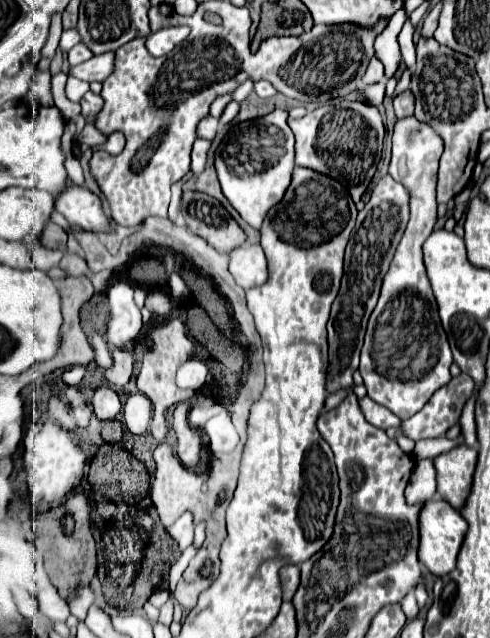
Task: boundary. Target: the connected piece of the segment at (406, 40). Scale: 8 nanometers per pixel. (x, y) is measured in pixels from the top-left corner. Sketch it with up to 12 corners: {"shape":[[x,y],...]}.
{"shape":[[407,21],[399,33],[403,61],[413,69],[413,25]]}

